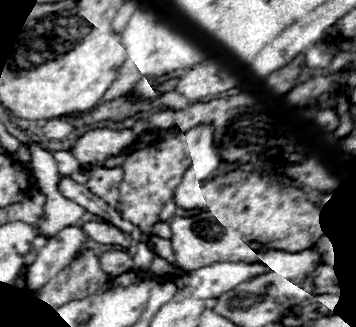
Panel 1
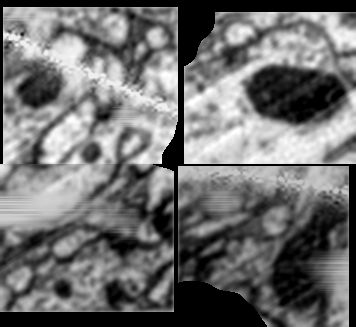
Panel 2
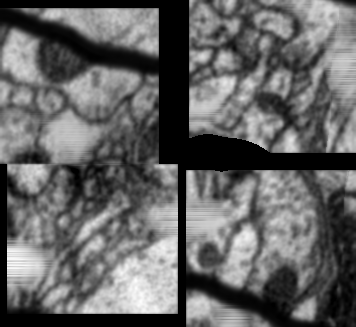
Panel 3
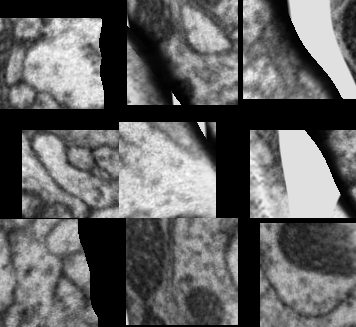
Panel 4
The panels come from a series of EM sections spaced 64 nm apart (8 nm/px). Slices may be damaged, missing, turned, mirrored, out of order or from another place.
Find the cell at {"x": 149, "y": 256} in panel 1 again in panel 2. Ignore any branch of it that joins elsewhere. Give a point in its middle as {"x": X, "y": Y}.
{"x": 290, "y": 274}

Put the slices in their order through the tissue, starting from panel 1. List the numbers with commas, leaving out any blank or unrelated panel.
1, 3, 2, 4

